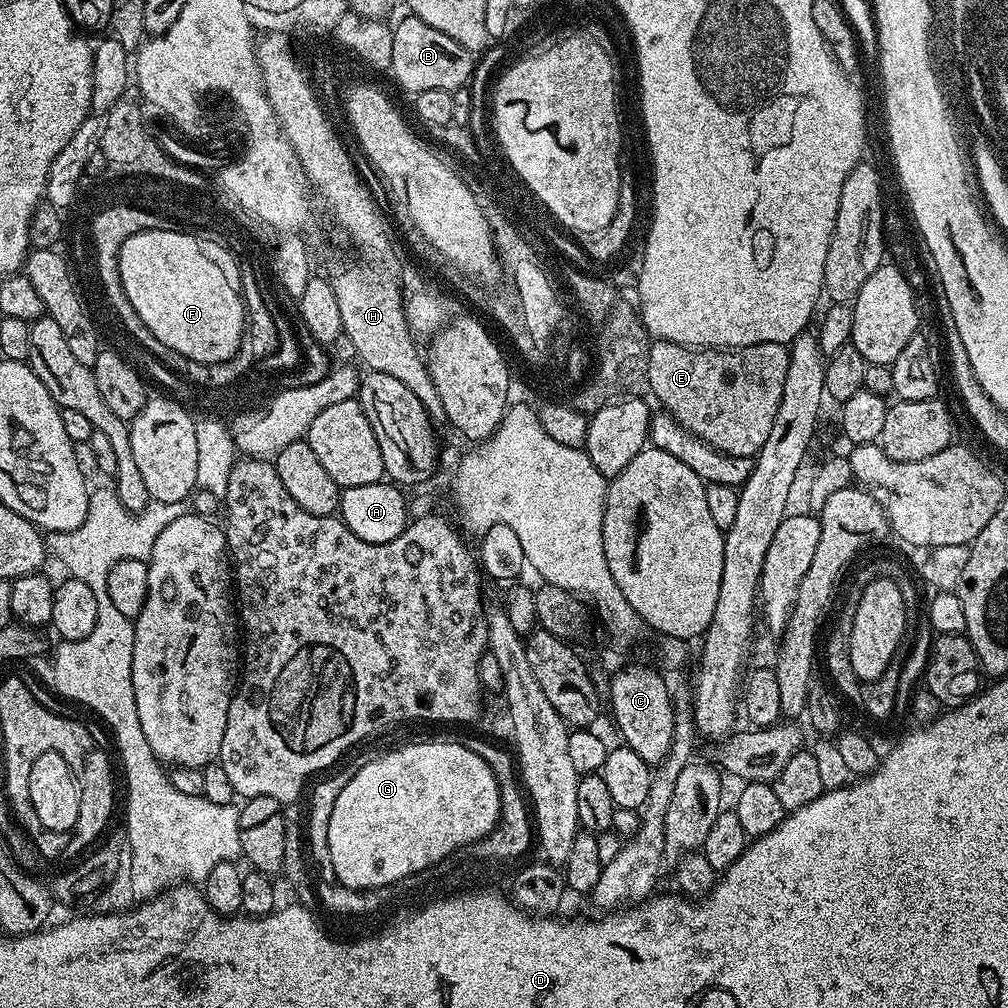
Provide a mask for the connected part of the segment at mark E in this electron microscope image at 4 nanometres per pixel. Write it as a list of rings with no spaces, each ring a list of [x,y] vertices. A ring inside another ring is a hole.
[[[653,339],[648,345],[648,390],[660,399],[659,407],[690,430],[690,434],[702,438],[719,452],[755,457],[770,435],[770,426],[774,426],[774,414],[778,414],[778,402],[782,402],[782,386],[786,386],[787,365],[788,348],[774,342],[721,350],[689,348],[687,344]]]

